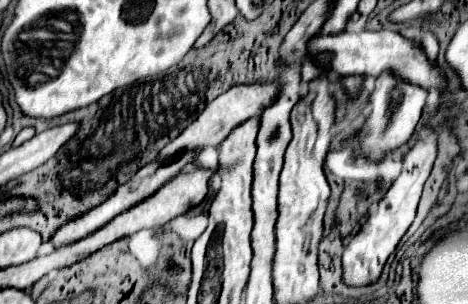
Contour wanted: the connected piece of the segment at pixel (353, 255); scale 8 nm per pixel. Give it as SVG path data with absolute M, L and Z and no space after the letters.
M422 130L420 140L414 144L414 148L402 160L404 162L402 174L390 186L386 196L380 200L378 210L368 218L368 222L360 228L360 232L344 248L344 254L342 254L342 282L346 286L352 286L352 288L370 286L380 278L388 256L396 250L396 244L402 240L402 236L406 234L406 230L414 222L420 192L422 192L422 186L424 186L426 178L430 176L434 160L436 160L436 134L428 132L428 130Z

